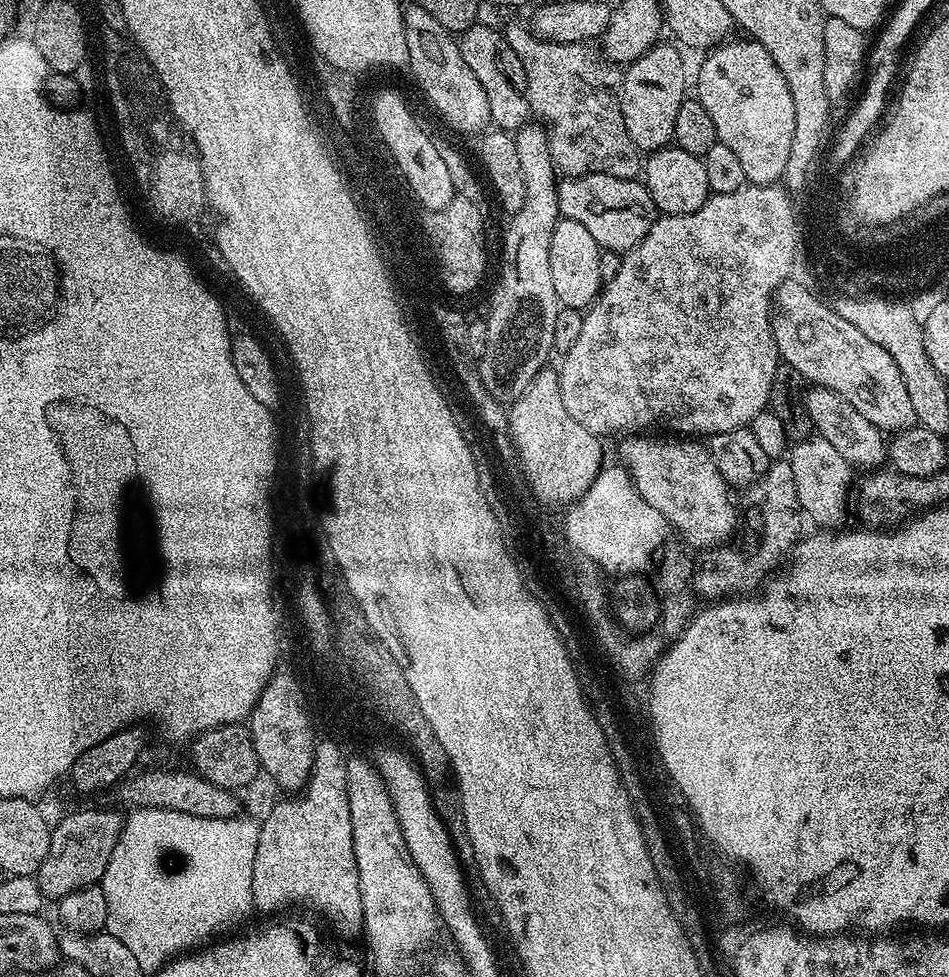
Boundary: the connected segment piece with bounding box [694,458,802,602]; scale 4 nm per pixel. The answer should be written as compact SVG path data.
M780 458L769 463L764 477L748 485L743 496L742 528L752 532L752 556L735 552L729 546L703 549L694 560L694 592L697 597L705 596L705 601L715 602L747 593L751 589L748 587L752 579L763 581L769 575L767 572L772 568L772 556L787 557L801 539L802 509L798 502L798 486L794 486L794 470L787 459Z

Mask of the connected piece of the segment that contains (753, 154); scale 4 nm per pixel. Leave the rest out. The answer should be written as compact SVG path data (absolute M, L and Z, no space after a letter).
M751 38L736 39L717 44L705 55L708 57L696 72L694 96L714 118L717 141L734 150L748 183L776 184L786 170L786 158L790 158L794 98L790 98L790 86L786 86L786 78L782 78L782 70L778 70L766 46Z

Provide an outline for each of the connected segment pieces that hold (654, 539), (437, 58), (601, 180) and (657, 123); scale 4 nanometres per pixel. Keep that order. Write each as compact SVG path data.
M606 466L601 467L591 486L568 510L562 516L562 523L567 526L571 536L568 546L589 563L599 562L603 566L612 566L612 569L620 566L632 569L636 552L646 550L654 554L662 544L658 540L660 532L670 532L670 526L662 514L658 514L658 510L654 510L642 498L642 494L638 494L632 476L625 467L621 472L610 472Z
M415 2L404 8L404 33L419 95L424 95L436 107L437 114L454 131L483 133L492 124L490 102L486 102L486 90L482 90L482 82L478 82L478 78L474 78L474 70L466 66L466 58L462 58L459 43L429 11Z
M610 174L565 175L556 185L560 215L565 220L586 226L590 238L601 250L629 252L650 230L658 218L656 203L650 198L648 188L639 179L623 180Z
M657 43L655 48L651 48L623 69L624 85L621 86L620 92L618 91L622 118L626 122L630 142L634 142L634 146L644 154L651 154L659 148L667 148L673 143L672 135L674 134L674 122L678 118L678 106L682 106L682 102L686 99L684 60L680 57L681 49L675 43L672 43L673 45L664 43Z

